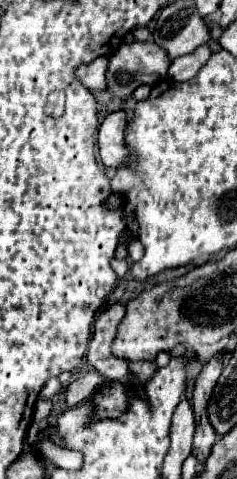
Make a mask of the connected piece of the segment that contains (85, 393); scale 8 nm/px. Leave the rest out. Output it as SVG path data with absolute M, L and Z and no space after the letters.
M92 370L86 376L74 380L68 386L68 392L64 392L68 396L68 406L76 406L76 404L84 402L86 398L90 398L100 384L102 384L102 376L96 370Z

